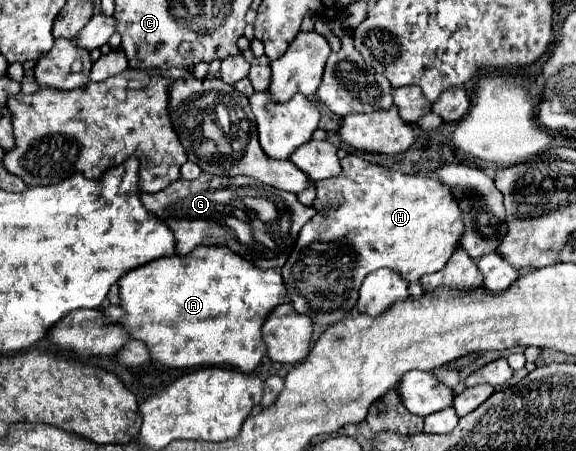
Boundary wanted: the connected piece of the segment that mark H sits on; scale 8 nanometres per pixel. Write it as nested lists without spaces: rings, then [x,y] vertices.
[[[346,155],[340,163],[342,171],[338,177],[314,183],[318,189],[314,199],[318,215],[314,215],[302,227],[296,247],[280,271],[292,307],[302,315],[312,317],[312,321],[318,325],[338,323],[356,305],[358,289],[364,277],[380,267],[398,271],[408,283],[422,279],[422,275],[440,271],[458,247],[460,235],[464,233],[460,207],[456,205],[456,199],[450,195],[448,187],[440,181],[370,165],[358,155]]]

